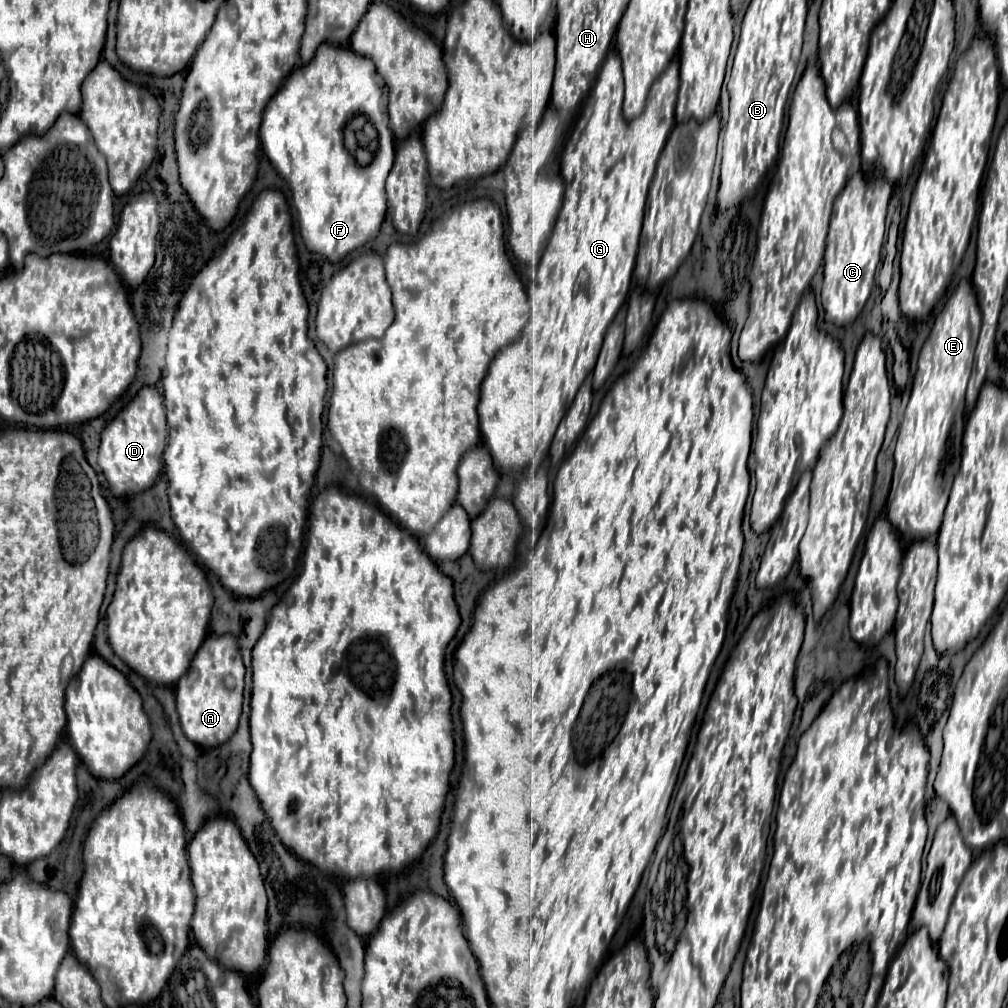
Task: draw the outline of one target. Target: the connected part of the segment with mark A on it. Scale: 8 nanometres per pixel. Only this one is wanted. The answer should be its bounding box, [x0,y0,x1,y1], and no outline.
[176,634,244,748]

